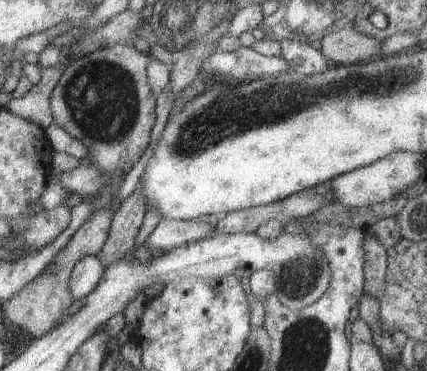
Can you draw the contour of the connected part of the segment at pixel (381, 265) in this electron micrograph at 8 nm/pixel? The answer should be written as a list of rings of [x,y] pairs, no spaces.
[[[368,228],[365,231],[365,248],[363,263],[363,294],[380,301],[385,290],[385,270],[387,270],[387,254],[383,244],[369,234]]]

